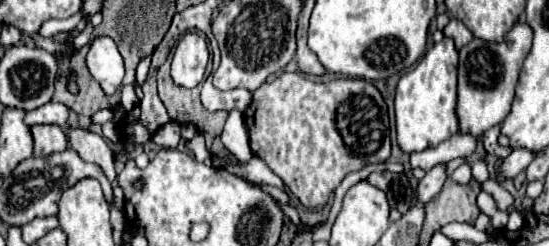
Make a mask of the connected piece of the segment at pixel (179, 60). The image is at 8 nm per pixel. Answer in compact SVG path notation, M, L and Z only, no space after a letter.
M185 34L173 54L171 76L175 84L185 88L195 88L203 76L209 62L209 52L205 38L201 34Z

